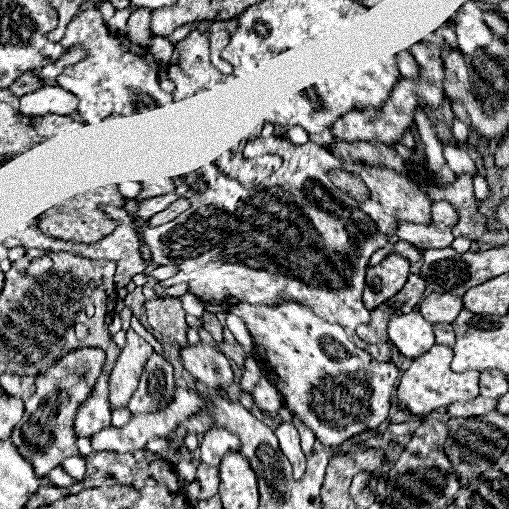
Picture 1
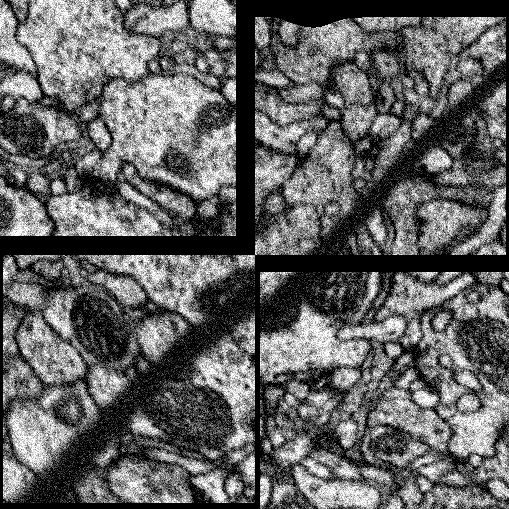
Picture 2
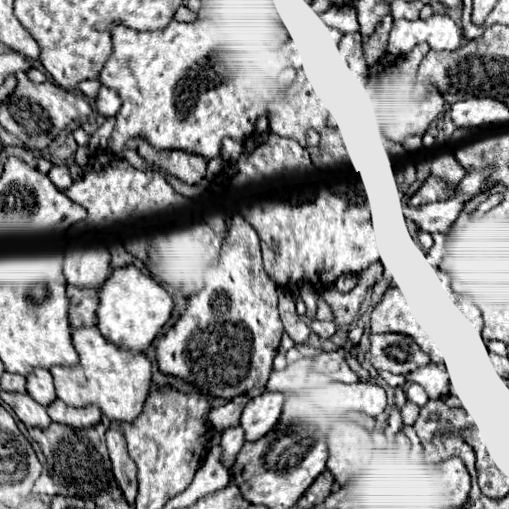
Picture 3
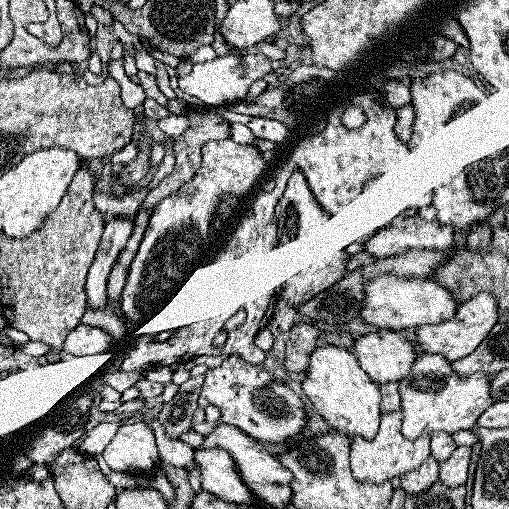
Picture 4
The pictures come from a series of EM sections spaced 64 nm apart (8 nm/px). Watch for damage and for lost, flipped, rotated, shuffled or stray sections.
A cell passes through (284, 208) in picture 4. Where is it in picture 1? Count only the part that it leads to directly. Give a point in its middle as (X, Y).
(382, 283)

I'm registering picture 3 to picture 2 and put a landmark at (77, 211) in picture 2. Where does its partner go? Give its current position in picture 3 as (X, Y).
(91, 197)

